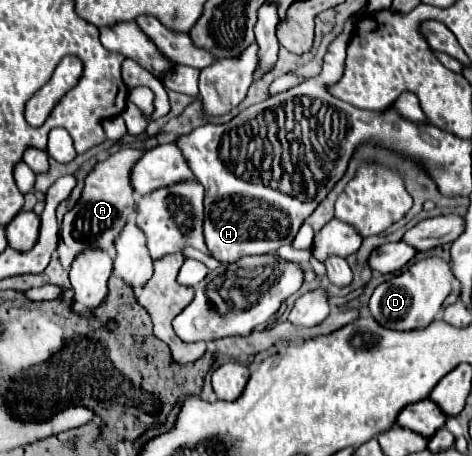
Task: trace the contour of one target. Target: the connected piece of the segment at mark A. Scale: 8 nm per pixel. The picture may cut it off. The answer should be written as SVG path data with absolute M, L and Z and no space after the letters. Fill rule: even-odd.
M124 148L116 154L112 154L108 160L96 164L96 168L86 178L84 194L80 202L64 216L62 228L60 228L60 242L58 242L58 254L64 270L70 270L76 254L84 250L104 250L108 254L114 252L114 238L122 232L122 226L128 222L128 218L136 210L134 200L134 188L130 182L130 174L138 158L142 158L144 150L132 150Z

